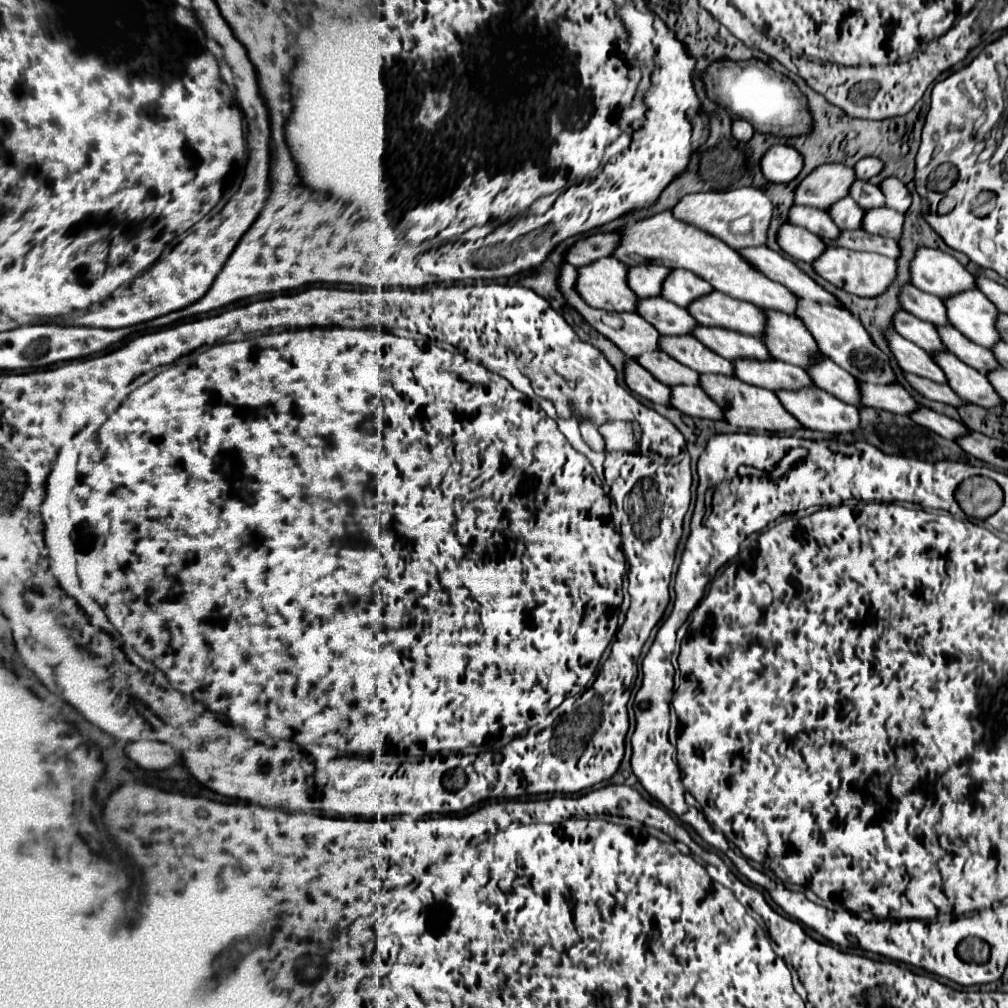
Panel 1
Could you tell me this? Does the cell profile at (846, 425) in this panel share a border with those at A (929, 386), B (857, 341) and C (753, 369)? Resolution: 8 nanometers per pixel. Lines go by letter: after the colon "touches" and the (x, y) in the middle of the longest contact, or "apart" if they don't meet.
A: apart
B: apart
C: touches (793, 389)

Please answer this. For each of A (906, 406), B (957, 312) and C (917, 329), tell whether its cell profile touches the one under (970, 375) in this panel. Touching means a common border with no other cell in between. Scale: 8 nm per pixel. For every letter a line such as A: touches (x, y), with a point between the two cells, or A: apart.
A: apart
B: apart
C: touches (938, 351)

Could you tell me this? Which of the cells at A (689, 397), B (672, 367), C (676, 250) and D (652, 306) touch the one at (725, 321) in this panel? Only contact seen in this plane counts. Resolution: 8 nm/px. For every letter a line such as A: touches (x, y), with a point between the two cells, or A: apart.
A: apart
B: apart
C: touches (738, 299)
D: touches (691, 315)

